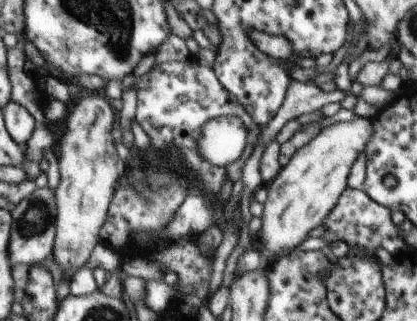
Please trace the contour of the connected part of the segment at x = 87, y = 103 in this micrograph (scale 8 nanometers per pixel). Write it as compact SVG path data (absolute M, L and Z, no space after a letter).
M88 94L76 102L76 106L65 117L62 140L58 144L57 166L59 182L54 190L56 219L53 222L54 239L50 259L61 270L61 276L67 271L62 266L80 266L92 246L96 244L98 230L108 217L108 202L114 192L114 184L120 176L118 158L110 138L114 112L104 96Z

